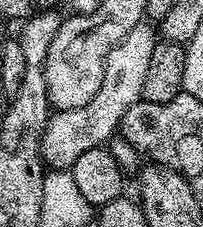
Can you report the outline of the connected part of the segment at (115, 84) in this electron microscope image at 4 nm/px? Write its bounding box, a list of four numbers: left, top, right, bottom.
[41,23,158,170]

